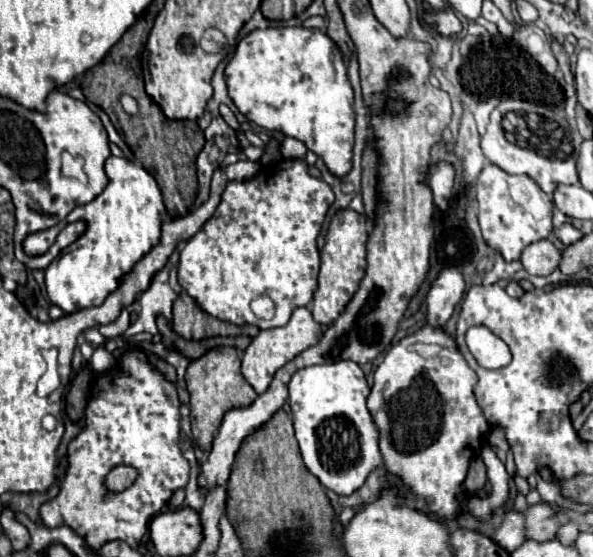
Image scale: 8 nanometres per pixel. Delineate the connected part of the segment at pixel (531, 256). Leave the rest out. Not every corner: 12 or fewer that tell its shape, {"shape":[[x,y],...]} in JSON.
{"shape":[[547,239],[527,245],[521,265],[549,275],[561,253]]}

